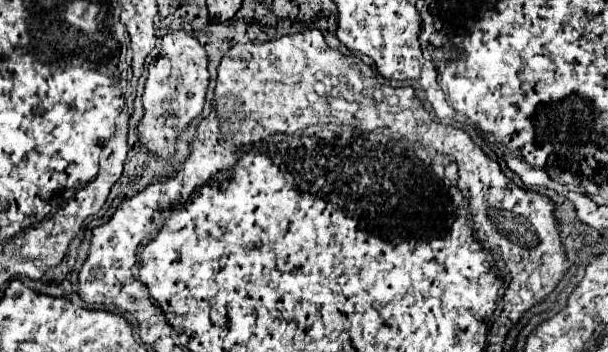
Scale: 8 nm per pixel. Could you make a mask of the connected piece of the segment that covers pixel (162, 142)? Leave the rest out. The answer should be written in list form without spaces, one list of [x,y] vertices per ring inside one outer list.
[[[177,30],[163,36],[163,48],[159,56],[149,64],[149,76],[143,92],[145,116],[139,122],[139,142],[157,156],[171,158],[179,132],[201,114],[209,84],[207,62],[207,52],[189,32]]]

